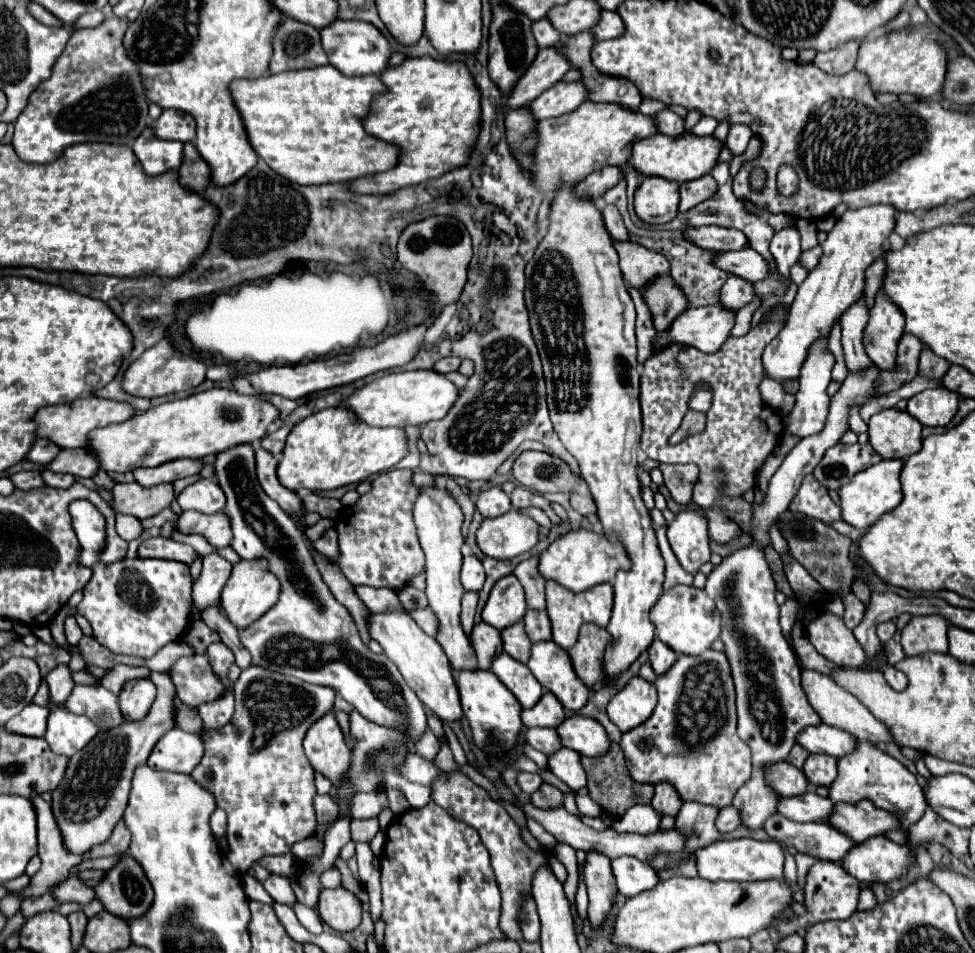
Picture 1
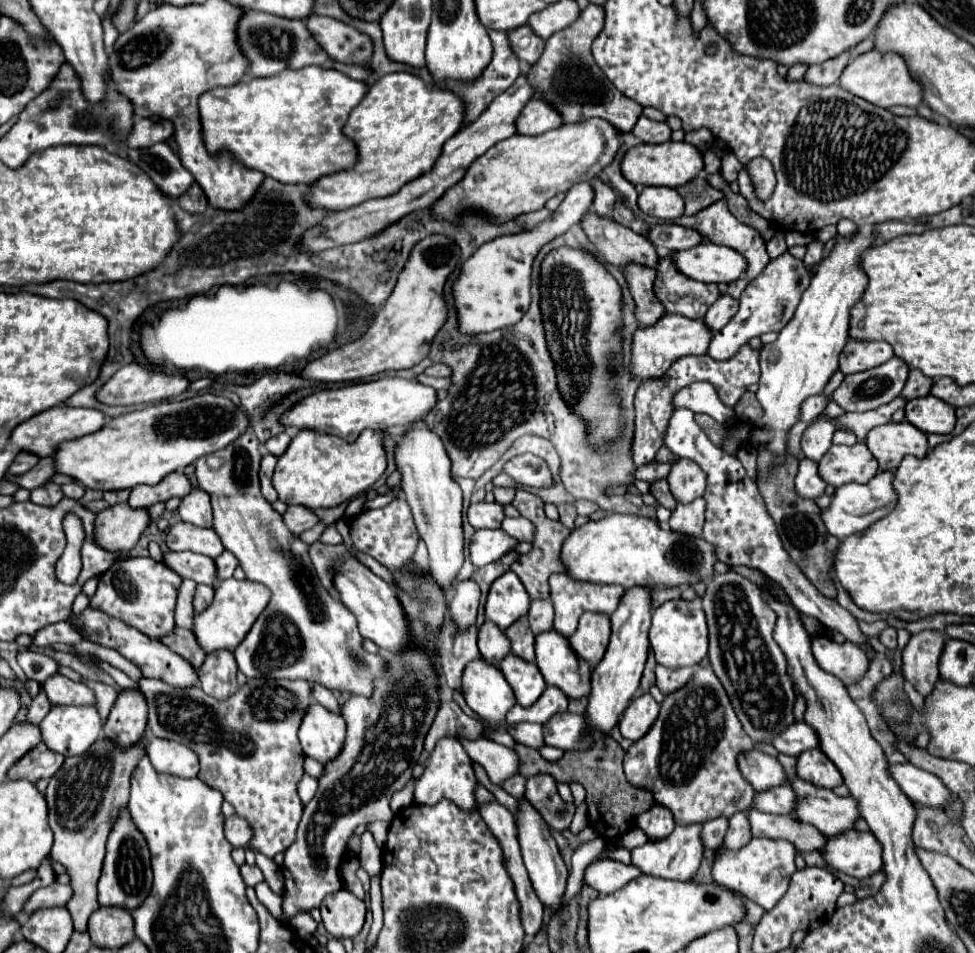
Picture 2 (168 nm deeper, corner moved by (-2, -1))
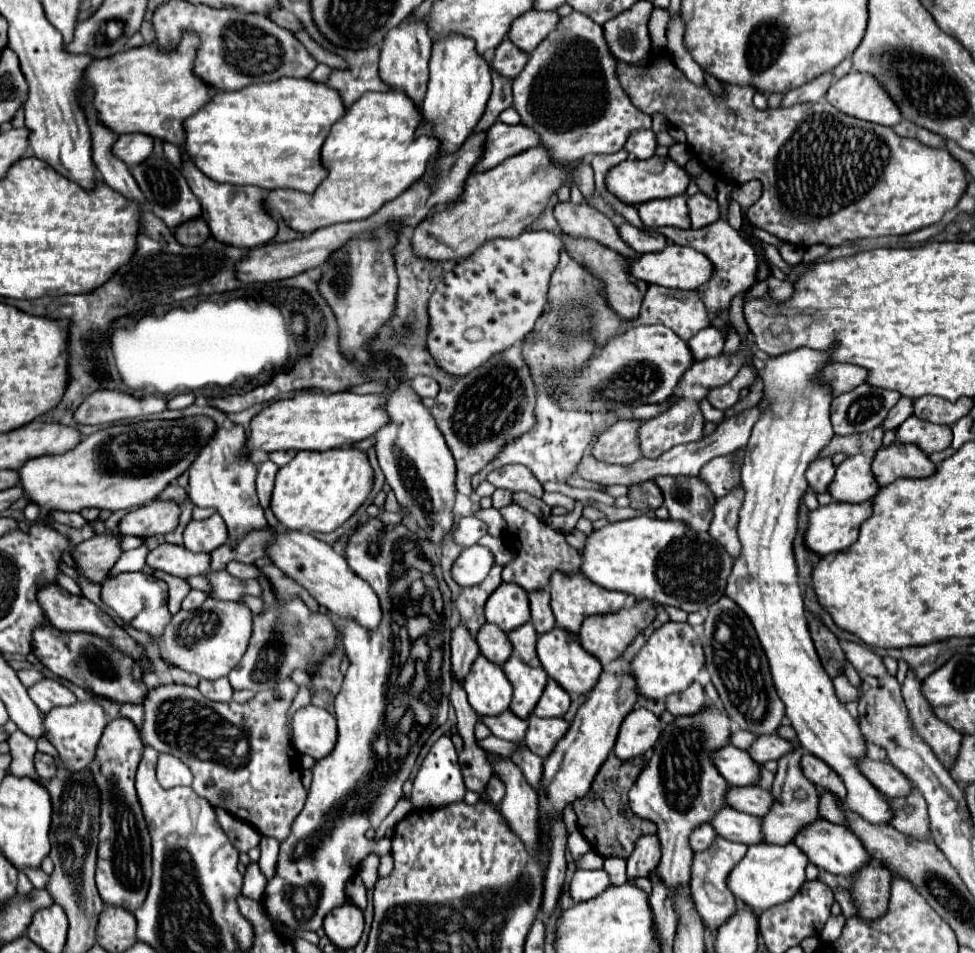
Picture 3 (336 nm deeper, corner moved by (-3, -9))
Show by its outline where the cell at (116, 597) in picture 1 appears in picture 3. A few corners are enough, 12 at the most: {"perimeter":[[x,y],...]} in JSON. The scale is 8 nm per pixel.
{"perimeter":[[118,573],[102,601],[134,629],[160,637],[172,615],[168,585]]}

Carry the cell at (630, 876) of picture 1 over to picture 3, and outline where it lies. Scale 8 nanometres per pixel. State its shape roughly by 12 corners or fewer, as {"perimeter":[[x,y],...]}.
{"perimeter":[[576,869],[568,893],[576,903],[602,893],[610,879],[604,869]]}

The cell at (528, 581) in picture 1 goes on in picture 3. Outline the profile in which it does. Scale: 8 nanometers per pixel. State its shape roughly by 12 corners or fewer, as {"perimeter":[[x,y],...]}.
{"perimeter":[[516,503],[502,507],[514,559],[502,581],[548,587],[556,569],[578,571],[580,553]]}

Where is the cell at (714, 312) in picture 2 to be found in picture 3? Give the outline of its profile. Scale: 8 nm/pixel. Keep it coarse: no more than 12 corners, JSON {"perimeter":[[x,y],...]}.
{"perimeter":[[702,329],[688,341],[694,361],[722,353],[718,329]]}

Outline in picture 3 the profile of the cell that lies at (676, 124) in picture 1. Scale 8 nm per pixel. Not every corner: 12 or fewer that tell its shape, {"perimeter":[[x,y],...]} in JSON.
{"perimeter":[[654,131],[630,133],[624,149],[634,159],[650,159],[656,151]]}

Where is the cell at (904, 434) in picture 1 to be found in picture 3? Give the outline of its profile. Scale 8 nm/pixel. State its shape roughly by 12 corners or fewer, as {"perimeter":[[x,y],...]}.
{"perimeter":[[916,445],[876,451],[878,485],[930,477],[936,465]]}

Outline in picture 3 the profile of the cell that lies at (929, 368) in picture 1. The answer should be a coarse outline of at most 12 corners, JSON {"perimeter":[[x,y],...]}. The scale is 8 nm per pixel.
{"perimeter":[[902,397],[882,423],[884,431],[898,429],[912,415],[912,399]]}

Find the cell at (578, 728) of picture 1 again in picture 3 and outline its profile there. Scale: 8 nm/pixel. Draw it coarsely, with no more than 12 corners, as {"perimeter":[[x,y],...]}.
{"perimeter":[[530,715],[524,743],[546,759],[566,731],[564,719]]}

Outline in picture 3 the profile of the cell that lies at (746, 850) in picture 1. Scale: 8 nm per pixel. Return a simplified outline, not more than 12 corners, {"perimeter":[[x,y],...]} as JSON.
{"perimeter":[[750,845],[728,885],[760,913],[796,895],[808,857]]}

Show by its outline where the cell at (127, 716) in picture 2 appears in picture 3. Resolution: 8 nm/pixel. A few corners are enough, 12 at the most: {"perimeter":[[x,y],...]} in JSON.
{"perimeter":[[104,729],[88,767],[102,791],[96,887],[136,911],[152,875],[134,789],[144,743]]}

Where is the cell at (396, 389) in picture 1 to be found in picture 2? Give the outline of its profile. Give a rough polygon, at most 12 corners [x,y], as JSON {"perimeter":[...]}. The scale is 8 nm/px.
{"perimeter":[[383,377],[309,395],[281,417],[353,443],[427,417],[437,391]]}

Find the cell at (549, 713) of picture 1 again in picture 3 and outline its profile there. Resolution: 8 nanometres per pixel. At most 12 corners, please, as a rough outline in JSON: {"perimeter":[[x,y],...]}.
{"perimeter":[[552,679],[534,709],[538,717],[562,717],[570,695]]}

